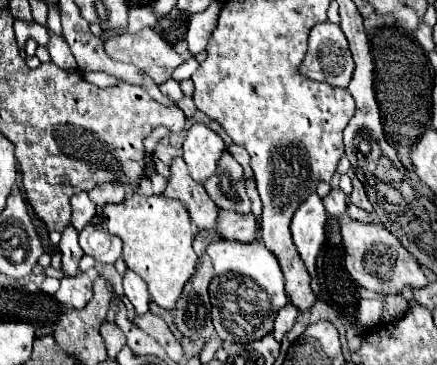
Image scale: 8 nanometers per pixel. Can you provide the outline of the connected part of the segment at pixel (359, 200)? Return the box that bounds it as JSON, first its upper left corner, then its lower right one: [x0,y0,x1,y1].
[349,177,373,211]

